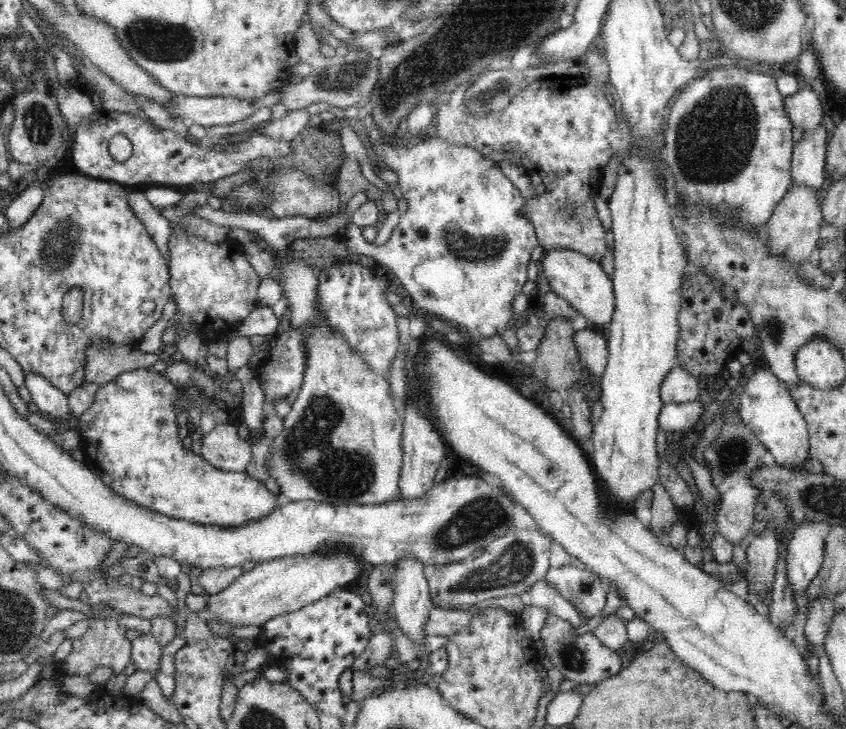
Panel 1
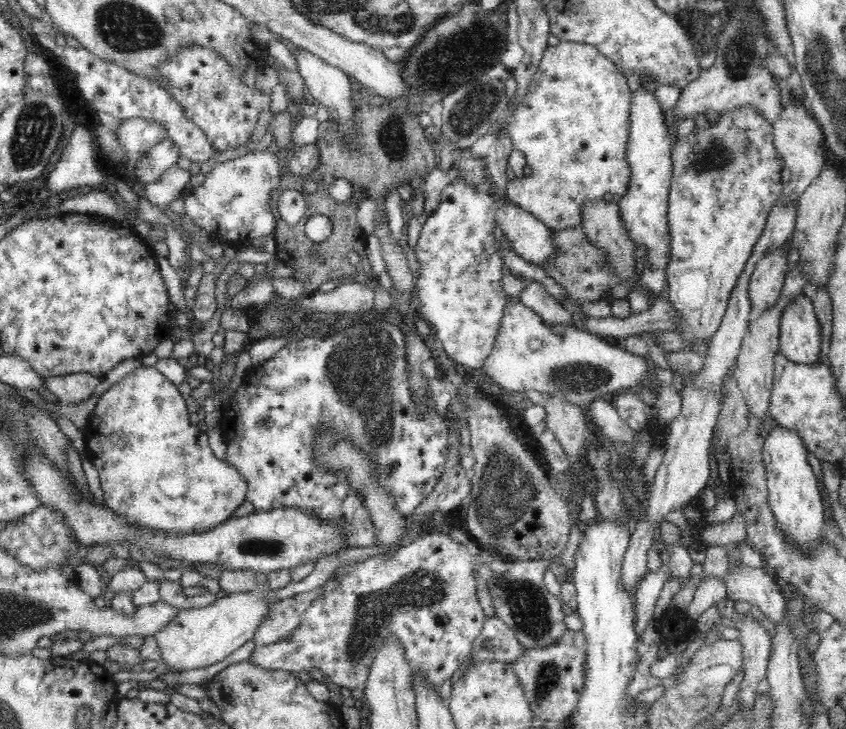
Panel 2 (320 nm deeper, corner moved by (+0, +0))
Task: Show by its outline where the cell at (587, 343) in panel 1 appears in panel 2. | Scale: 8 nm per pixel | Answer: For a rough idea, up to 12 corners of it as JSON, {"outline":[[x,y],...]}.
{"outline":[[525,279],[515,301],[548,323],[574,325],[572,314],[540,283]]}

